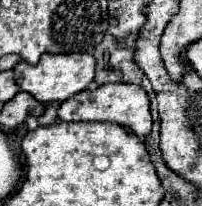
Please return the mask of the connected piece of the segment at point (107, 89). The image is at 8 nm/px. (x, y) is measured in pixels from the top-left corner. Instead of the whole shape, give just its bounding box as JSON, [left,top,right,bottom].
[58,83,152,139]

